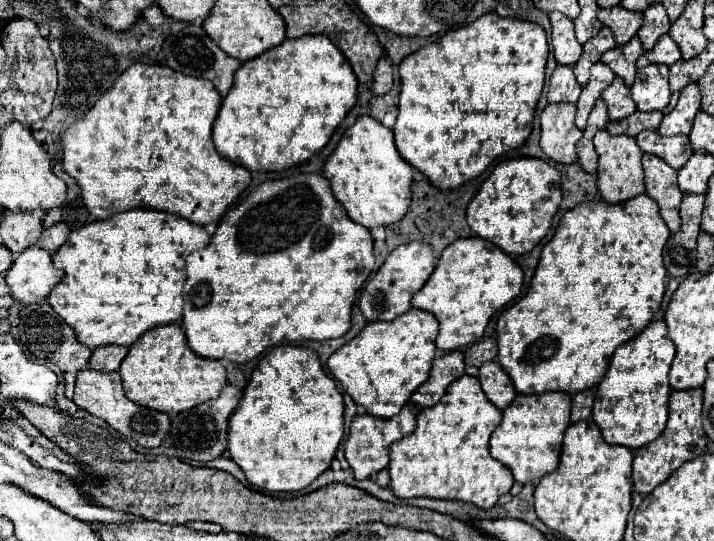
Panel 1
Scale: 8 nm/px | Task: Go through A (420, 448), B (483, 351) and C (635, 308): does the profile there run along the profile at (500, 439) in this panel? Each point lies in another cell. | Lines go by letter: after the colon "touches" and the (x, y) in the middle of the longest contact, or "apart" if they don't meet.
A: touches (495, 457)
B: apart
C: touches (546, 392)

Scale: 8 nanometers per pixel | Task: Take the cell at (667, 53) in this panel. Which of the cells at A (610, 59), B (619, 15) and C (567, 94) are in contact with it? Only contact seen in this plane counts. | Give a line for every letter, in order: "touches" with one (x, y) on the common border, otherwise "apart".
A: touches (637, 59)
B: apart
C: apart

